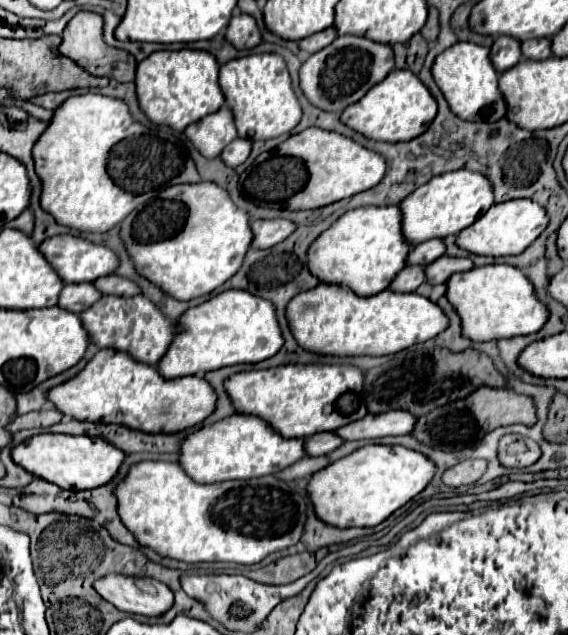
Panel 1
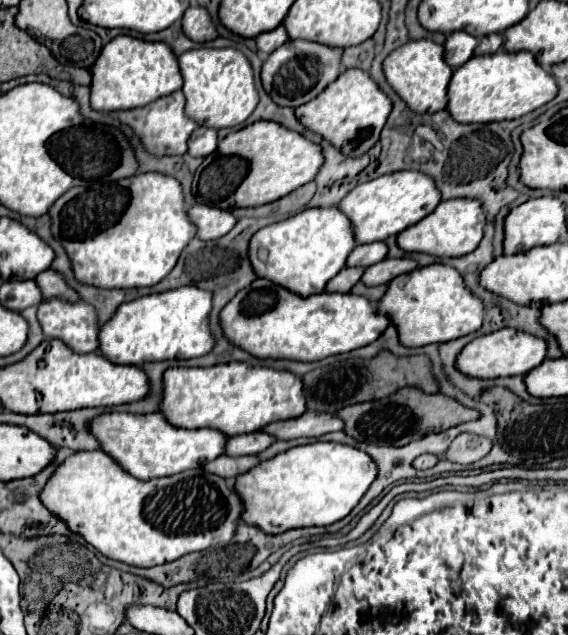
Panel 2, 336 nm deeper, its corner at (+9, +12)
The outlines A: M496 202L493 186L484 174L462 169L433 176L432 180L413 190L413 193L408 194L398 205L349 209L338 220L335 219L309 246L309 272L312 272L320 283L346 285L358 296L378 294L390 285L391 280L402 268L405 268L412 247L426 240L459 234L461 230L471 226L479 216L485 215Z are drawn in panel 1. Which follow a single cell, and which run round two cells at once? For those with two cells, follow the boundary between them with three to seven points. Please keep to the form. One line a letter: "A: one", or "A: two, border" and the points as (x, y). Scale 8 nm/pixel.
A: two, border (398, 205), (402, 235), (412, 246)

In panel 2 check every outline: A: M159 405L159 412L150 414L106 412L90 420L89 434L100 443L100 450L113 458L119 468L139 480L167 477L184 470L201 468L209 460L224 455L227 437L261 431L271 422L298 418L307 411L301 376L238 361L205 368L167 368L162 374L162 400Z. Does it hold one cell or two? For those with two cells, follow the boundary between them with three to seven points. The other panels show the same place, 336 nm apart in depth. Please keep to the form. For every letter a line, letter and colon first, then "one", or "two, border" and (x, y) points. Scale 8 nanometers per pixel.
A: two, border (158, 414), (176, 426), (187, 429), (207, 426), (218, 429), (226, 437)

